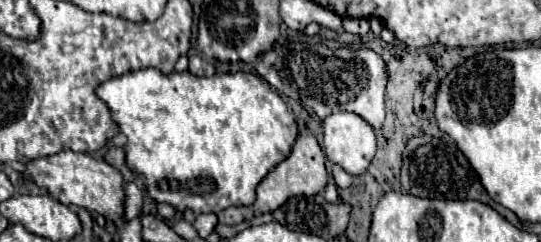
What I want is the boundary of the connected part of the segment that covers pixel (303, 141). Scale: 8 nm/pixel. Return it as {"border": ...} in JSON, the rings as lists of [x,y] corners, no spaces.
{"border":[[[298,121],[298,131],[300,131],[300,133],[298,133],[298,137],[296,137],[296,143],[294,143],[290,155],[288,155],[284,161],[280,161],[280,163],[262,179],[262,183],[258,185],[258,197],[256,197],[256,201],[254,201],[250,207],[236,209],[236,213],[232,213],[232,209],[226,209],[226,211],[224,211],[224,217],[228,219],[228,215],[230,215],[230,219],[228,219],[226,223],[232,223],[232,225],[234,225],[234,223],[238,223],[238,221],[242,221],[242,219],[252,219],[252,217],[256,217],[256,215],[270,213],[270,211],[278,209],[282,203],[286,203],[286,199],[290,199],[290,197],[294,197],[294,195],[316,195],[316,193],[324,191],[326,181],[328,181],[328,173],[326,173],[326,167],[324,167],[324,163],[326,163],[324,151],[320,149],[318,141],[310,135],[308,127],[306,127],[302,121]]]}

